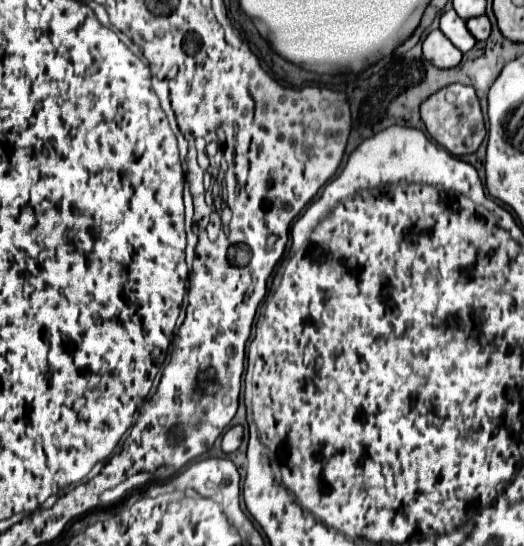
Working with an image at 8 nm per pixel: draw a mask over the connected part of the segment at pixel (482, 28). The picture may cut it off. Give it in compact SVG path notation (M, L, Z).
M488 16L470 18L470 20L466 20L466 26L468 26L470 34L472 34L476 40L486 40L486 38L490 36L490 20L488 20Z

